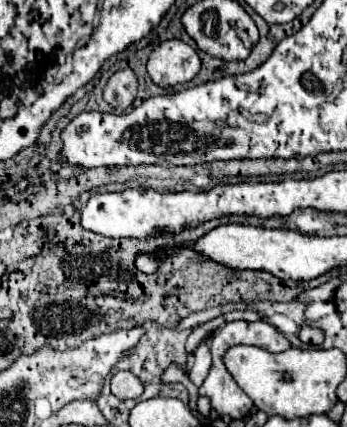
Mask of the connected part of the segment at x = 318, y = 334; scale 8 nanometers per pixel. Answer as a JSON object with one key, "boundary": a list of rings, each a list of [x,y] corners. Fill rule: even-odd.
{"boundary":[[[302,325],[298,337],[300,337],[304,343],[312,343],[312,345],[320,345],[320,343],[324,341],[324,333],[322,333],[322,329],[312,327],[312,325]]]}

